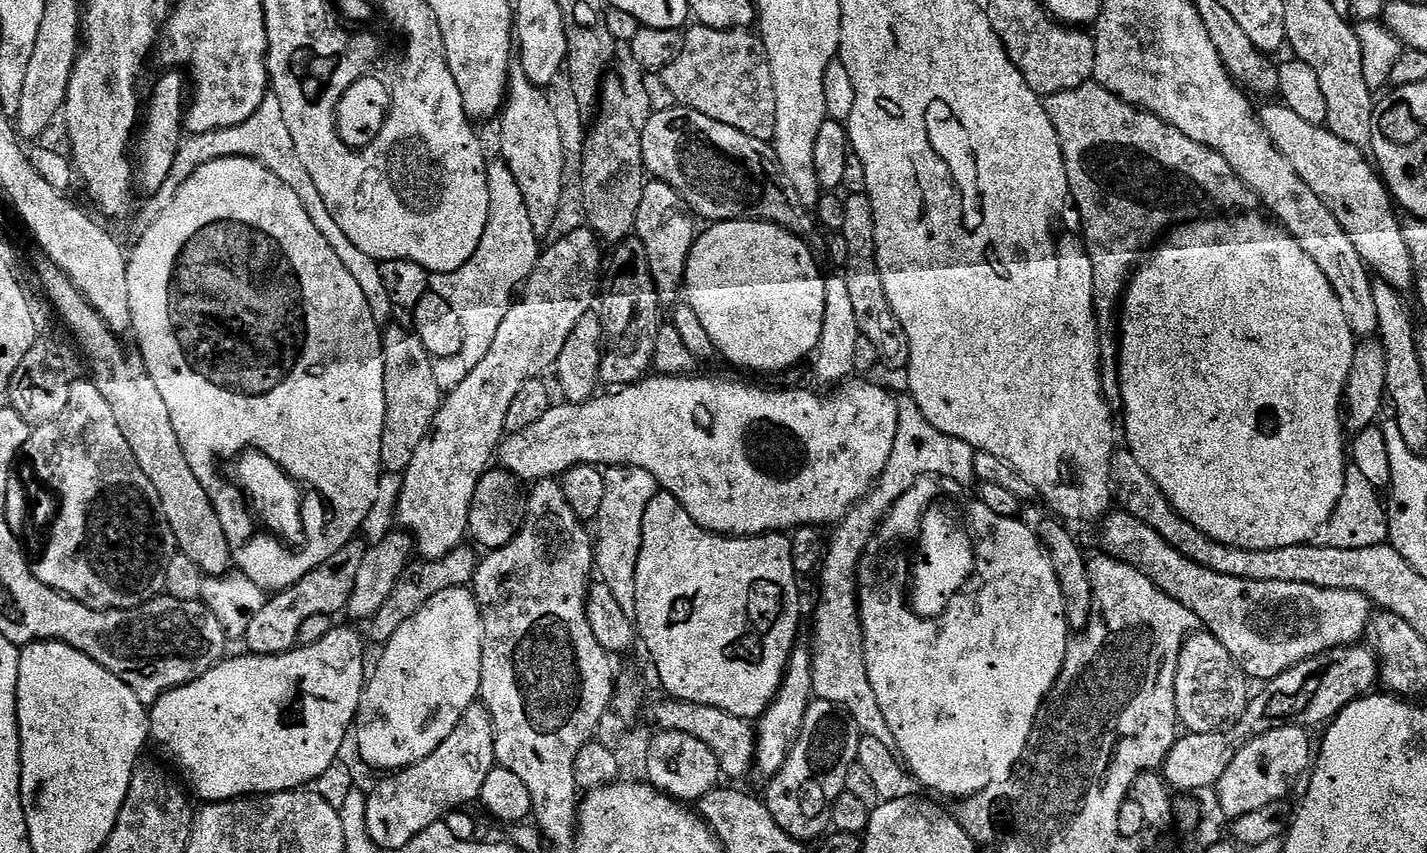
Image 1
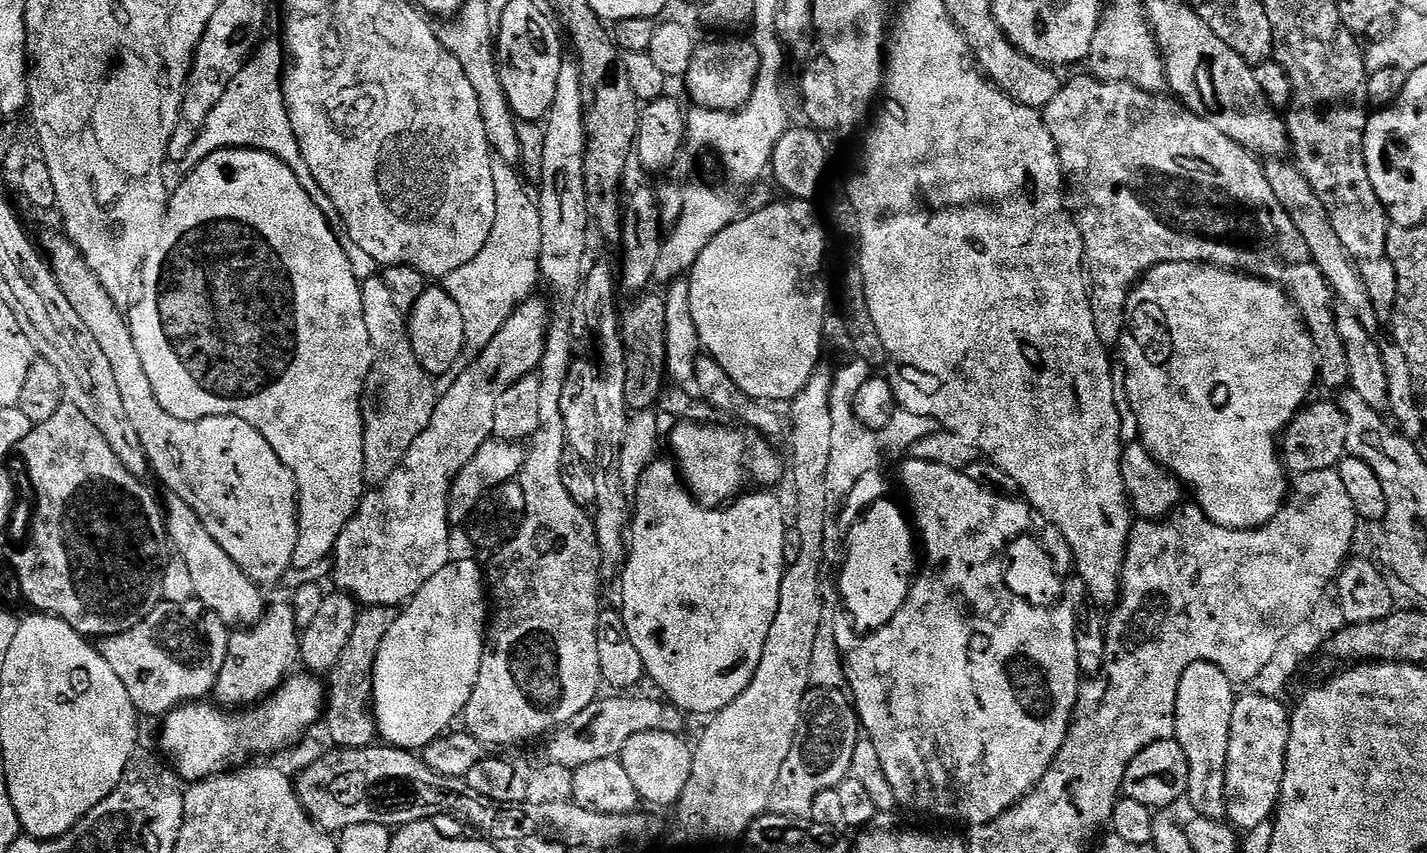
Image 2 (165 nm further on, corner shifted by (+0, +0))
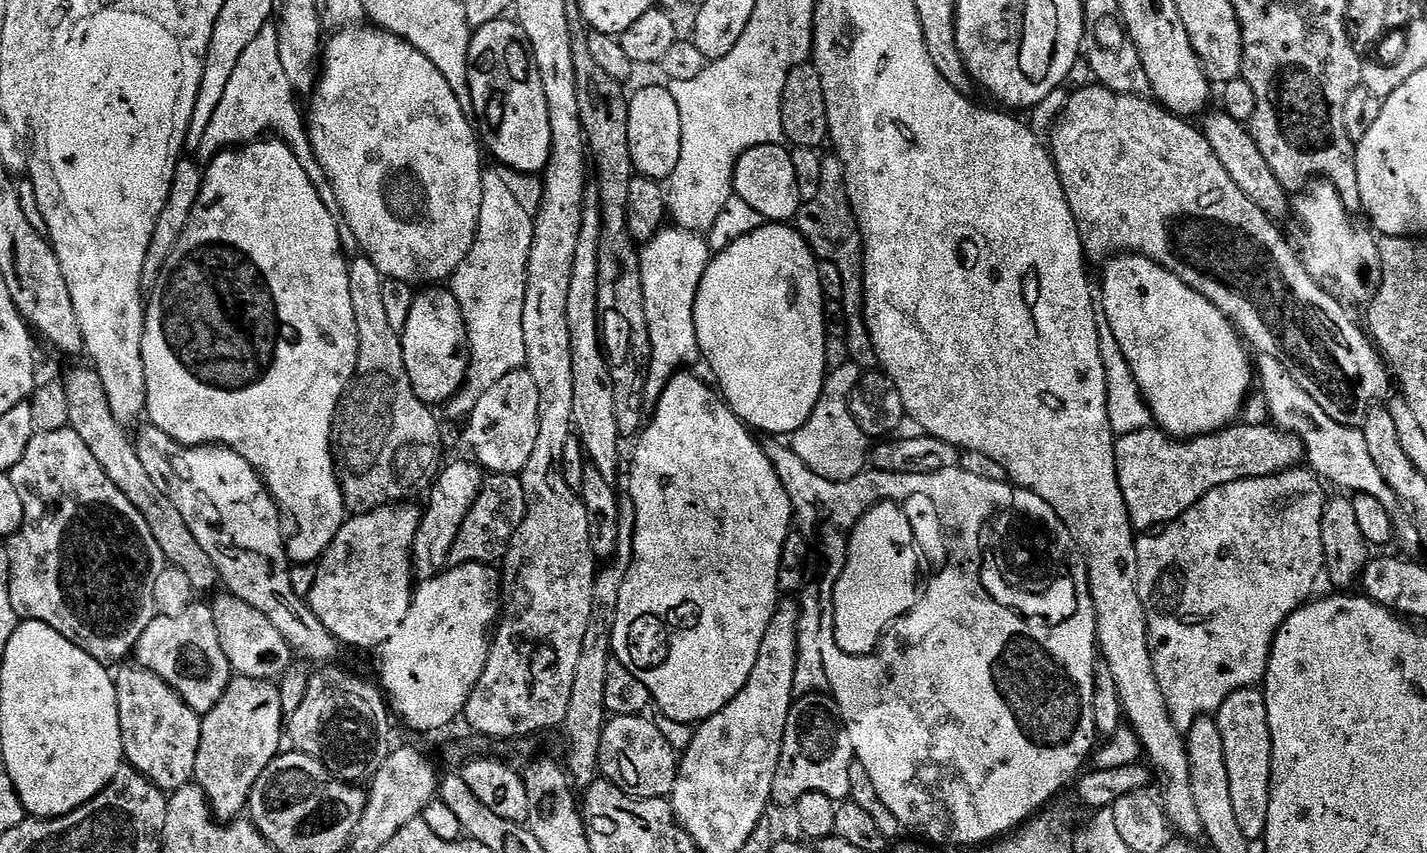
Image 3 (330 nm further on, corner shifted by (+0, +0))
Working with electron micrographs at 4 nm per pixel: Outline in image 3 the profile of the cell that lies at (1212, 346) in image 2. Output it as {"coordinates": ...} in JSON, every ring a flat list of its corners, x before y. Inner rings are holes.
{"coordinates":[[1116,254,1108,262,1109,264,1104,268,1104,277,1100,280,1100,288,1098,284,1098,308,1102,313,1103,323,1105,320,1108,323,1109,330,1116,335,1116,340,1114,340,1115,347,1119,348,1124,356,1124,361,1130,366,1130,370,1140,387,1140,393,1144,396,1144,403,1147,404,1152,412,1153,421,1164,432,1177,438,1191,438,1219,432,1220,429,1231,425,1237,419,1235,416,1239,414,1240,407,1243,406,1244,399,1248,396,1248,387,1254,384,1254,364,1252,368,1251,362,1248,361,1249,349,1246,347,1237,325,1225,317,1202,293,1196,292,1186,282,1178,279,1173,272,1166,271,1162,265,1156,264,1144,256]]}

